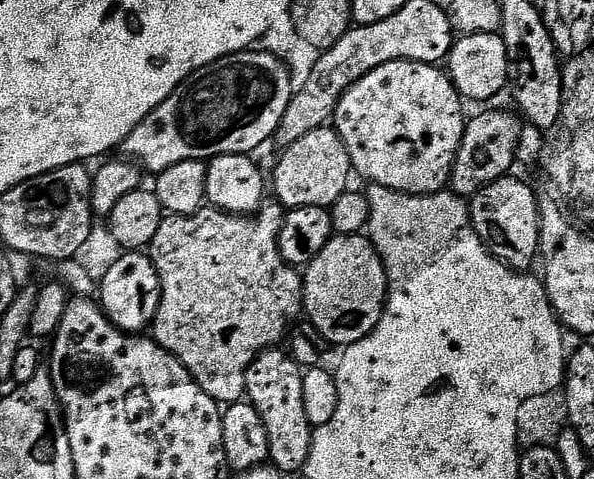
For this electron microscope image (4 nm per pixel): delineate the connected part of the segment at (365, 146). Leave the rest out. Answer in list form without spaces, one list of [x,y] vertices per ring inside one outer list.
[[[393,61],[364,75],[342,96],[334,112],[332,125],[348,147],[348,155],[357,176],[367,177],[370,185],[423,197],[429,193],[441,193],[449,186],[446,184],[450,181],[454,160],[460,157],[464,149],[468,117],[462,114],[462,106],[463,97],[438,65]]]

